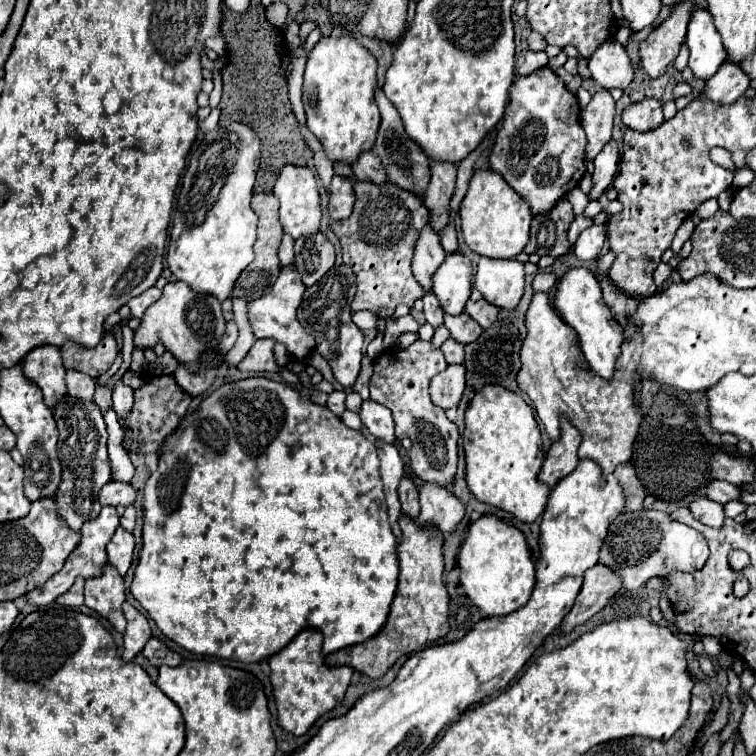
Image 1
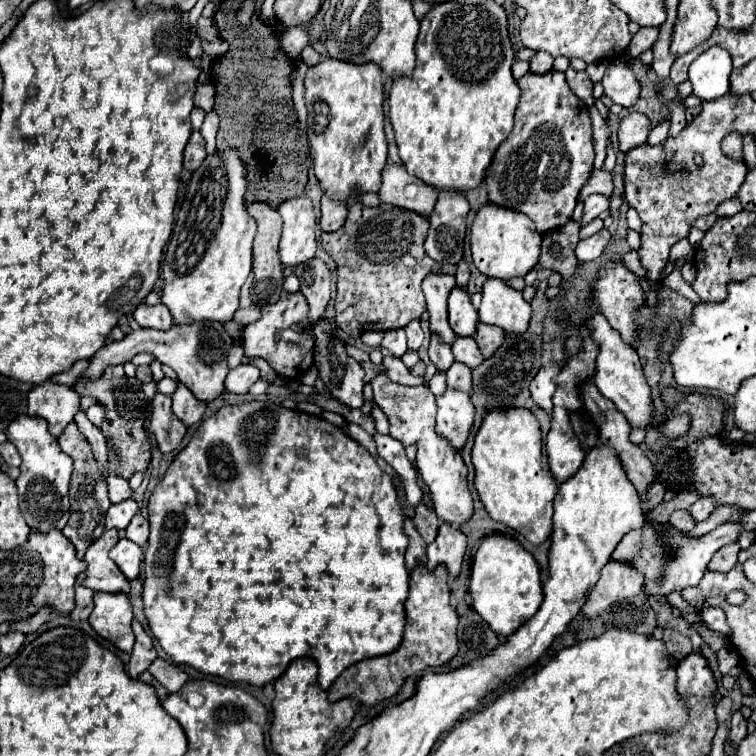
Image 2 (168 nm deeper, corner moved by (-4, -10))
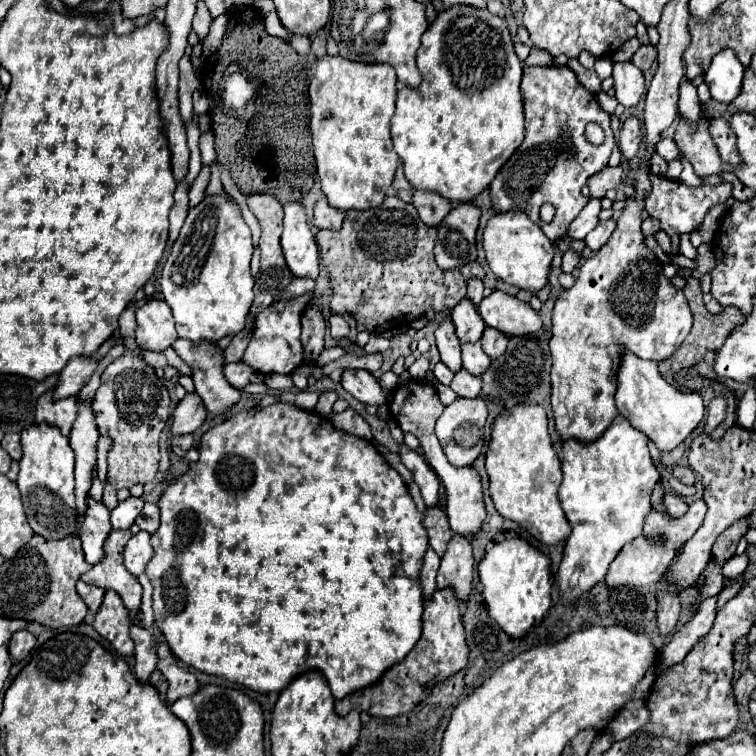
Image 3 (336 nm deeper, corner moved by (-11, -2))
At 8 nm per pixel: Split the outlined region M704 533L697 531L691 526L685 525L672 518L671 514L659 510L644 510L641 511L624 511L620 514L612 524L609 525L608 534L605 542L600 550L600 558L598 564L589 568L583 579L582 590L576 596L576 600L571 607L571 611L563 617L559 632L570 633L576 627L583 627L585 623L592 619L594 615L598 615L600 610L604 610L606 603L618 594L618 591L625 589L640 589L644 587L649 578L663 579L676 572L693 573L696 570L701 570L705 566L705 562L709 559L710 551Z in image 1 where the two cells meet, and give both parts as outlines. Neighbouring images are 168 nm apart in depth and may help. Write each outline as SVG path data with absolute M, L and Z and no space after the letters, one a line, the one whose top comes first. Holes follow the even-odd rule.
M654 509L624 511L609 525L598 563L617 573L625 589L640 589L649 578L663 579L676 572L701 570L710 556L704 535L675 520L667 512Z
M595 564L589 568L583 579L582 590L576 596L571 611L563 617L559 632L570 633L604 610L606 603L622 589L621 578L617 573L603 564Z

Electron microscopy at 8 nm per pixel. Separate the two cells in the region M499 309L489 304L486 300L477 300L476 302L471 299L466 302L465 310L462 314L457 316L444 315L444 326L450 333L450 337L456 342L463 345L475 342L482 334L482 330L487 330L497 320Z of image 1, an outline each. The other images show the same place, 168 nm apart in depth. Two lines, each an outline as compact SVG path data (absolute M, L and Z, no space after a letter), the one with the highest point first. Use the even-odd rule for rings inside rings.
M470 299L466 302L464 312L469 314L482 330L487 330L497 320L499 309L484 299L476 302Z
M464 311L457 316L444 315L444 326L449 331L450 337L463 345L475 342L482 334L481 326Z

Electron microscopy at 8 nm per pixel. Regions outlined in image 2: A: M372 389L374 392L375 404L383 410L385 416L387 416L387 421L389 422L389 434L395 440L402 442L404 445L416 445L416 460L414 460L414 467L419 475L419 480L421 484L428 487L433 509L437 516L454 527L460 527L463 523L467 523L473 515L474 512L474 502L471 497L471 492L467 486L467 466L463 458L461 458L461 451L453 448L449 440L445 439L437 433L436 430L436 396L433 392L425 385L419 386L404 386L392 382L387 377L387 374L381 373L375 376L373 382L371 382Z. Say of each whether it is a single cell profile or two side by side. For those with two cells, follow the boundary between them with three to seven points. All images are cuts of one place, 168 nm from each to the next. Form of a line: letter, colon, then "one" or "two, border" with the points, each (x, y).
A: one

